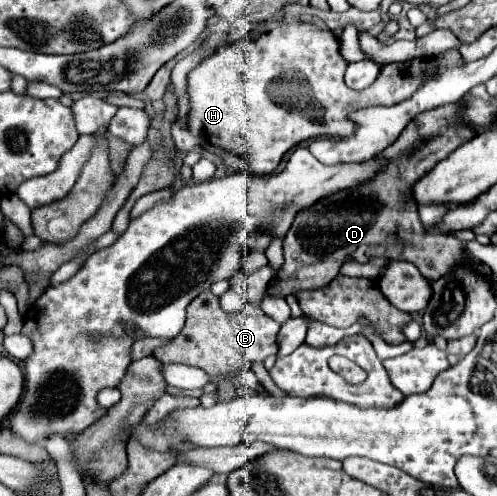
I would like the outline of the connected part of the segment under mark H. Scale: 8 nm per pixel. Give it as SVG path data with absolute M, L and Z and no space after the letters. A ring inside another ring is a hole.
M308 24L280 26L256 40L238 40L208 56L188 74L188 130L192 132L192 136L198 136L200 140L204 138L212 146L220 146L246 158L252 174L270 176L290 148L316 136L352 136L352 132L356 132L356 124L352 124L348 116L356 112L356 108L398 104L412 96L442 68L464 66L464 58L456 48L452 48L432 58L416 58L416 72L404 70L402 64L386 64L374 84L364 90L352 90L344 84L346 66L348 64L340 54L338 38L330 30L318 30Z

